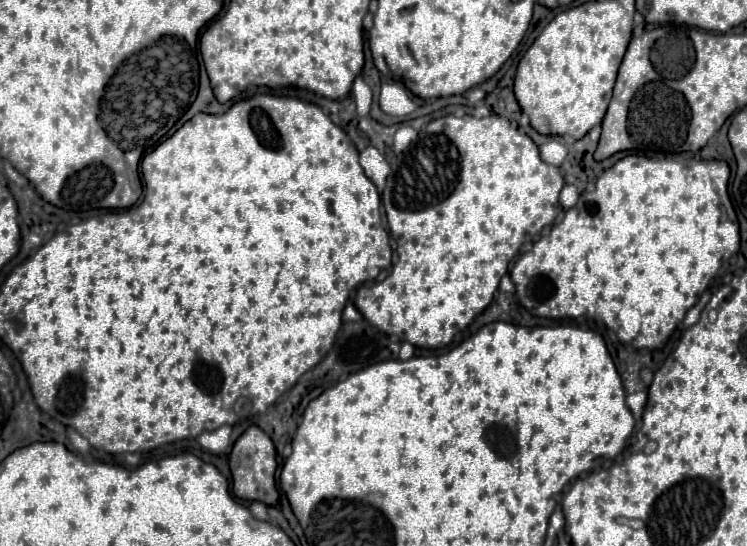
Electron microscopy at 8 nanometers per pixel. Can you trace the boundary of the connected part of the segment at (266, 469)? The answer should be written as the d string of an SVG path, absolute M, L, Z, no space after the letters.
M250 425L234 443L230 451L230 471L232 471L232 493L244 501L262 501L266 505L276 505L278 489L274 481L276 473L276 449L272 439L256 425Z

